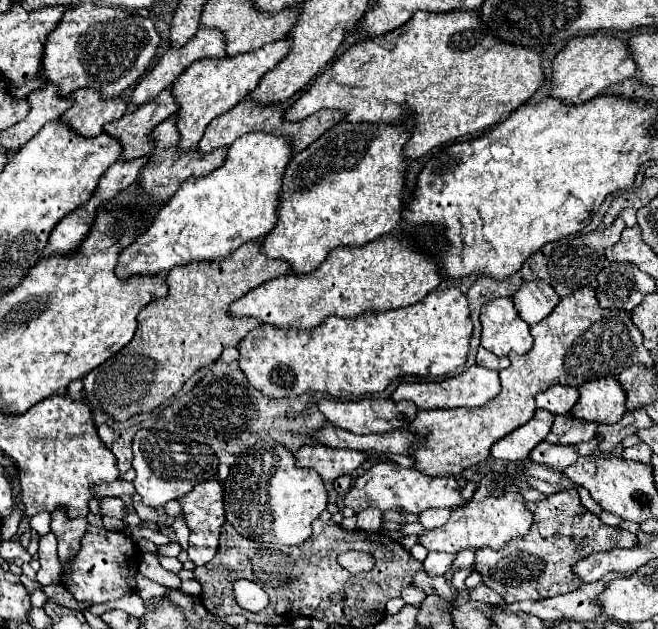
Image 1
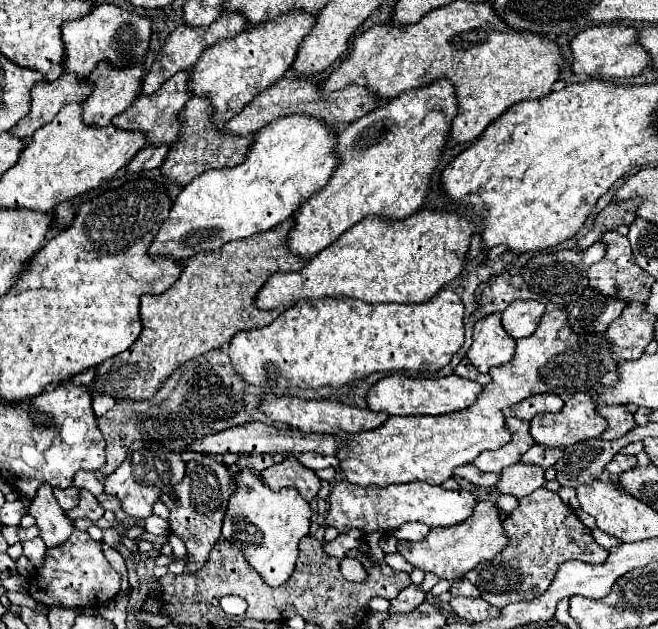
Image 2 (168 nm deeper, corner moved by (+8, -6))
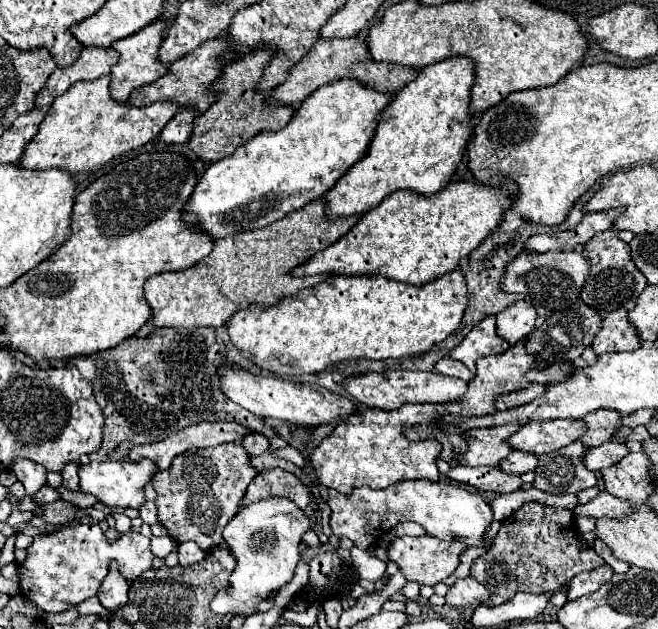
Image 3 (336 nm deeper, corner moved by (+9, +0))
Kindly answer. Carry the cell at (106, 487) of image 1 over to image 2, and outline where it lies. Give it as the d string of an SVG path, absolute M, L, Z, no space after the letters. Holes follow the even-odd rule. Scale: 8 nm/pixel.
M65 487L65 489L53 489L55 499L59 501L61 509L73 509L79 503L79 489L77 487Z

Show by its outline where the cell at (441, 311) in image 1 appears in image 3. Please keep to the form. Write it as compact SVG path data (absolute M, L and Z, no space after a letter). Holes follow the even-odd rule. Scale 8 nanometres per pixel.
M456 269L438 277L422 287L376 277L330 277L310 289L304 289L292 297L282 299L278 305L262 309L248 307L234 313L228 321L228 335L232 343L252 359L262 371L270 371L278 377L300 377L320 373L328 365L354 359L402 359L428 353L436 343L460 329L462 313L466 309L466 283L464 275Z

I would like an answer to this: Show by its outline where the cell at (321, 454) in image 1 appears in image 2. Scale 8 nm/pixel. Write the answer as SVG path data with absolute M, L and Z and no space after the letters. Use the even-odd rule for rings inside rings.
M287 457L285 461L271 465L269 469L261 471L261 481L271 489L279 491L283 487L293 487L301 493L305 501L311 501L317 497L317 491L321 487L321 481L317 479L315 471L303 467L297 459Z

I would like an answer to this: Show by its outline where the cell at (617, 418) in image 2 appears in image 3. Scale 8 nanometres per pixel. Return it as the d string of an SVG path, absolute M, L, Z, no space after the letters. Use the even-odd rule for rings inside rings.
M600 409L600 413L588 413L584 421L588 423L588 431L580 437L580 441L590 447L598 447L610 441L612 435L622 427L620 413L612 413L610 409Z

